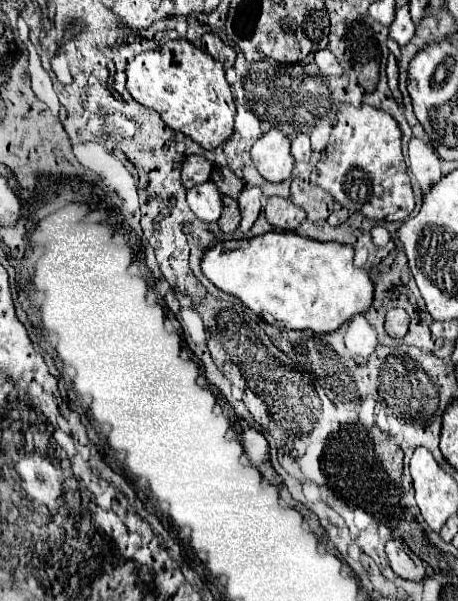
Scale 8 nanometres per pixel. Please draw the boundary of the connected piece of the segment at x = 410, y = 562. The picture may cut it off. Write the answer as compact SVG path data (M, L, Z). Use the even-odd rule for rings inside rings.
M390 539L386 543L386 557L390 561L392 571L398 577L410 579L410 581L422 581L424 579L424 575L426 575L424 561L418 559L402 539Z

